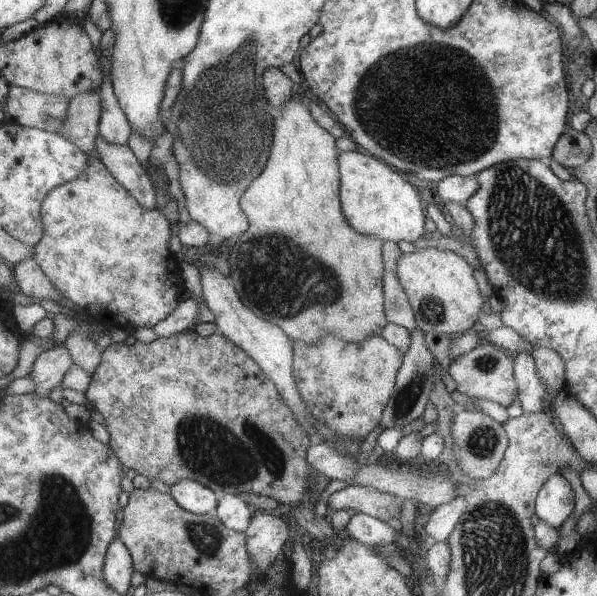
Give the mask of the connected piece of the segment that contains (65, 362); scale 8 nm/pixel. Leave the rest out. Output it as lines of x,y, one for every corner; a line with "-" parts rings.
59,345
42,352
30,364
28,378
32,380
35,390
32,392
38,398
46,398
52,388
61,385
66,370
72,365
68,350

